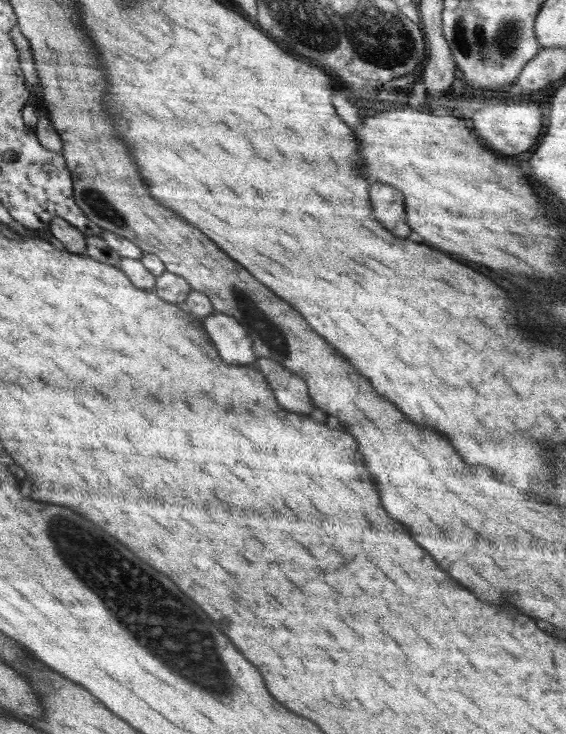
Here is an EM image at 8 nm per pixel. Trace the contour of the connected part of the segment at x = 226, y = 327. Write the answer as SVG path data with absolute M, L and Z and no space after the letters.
M214 314L201 320L208 336L216 344L218 356L228 364L250 364L254 362L251 336L237 319L227 314Z

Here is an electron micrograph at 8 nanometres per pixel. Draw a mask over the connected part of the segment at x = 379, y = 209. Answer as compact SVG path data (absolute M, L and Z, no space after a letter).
M374 184L370 188L370 204L374 218L380 222L382 228L398 238L406 238L410 234L410 228L404 222L404 198L400 192L396 192L396 188Z

